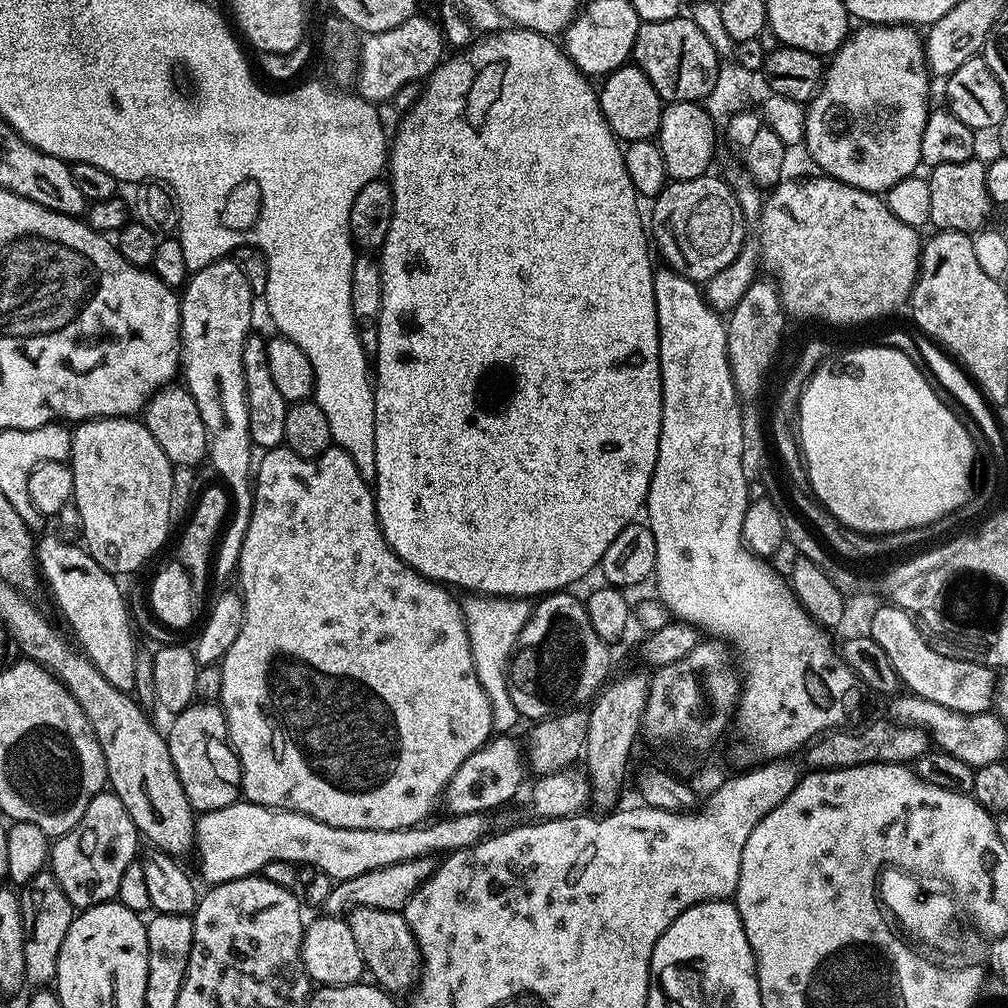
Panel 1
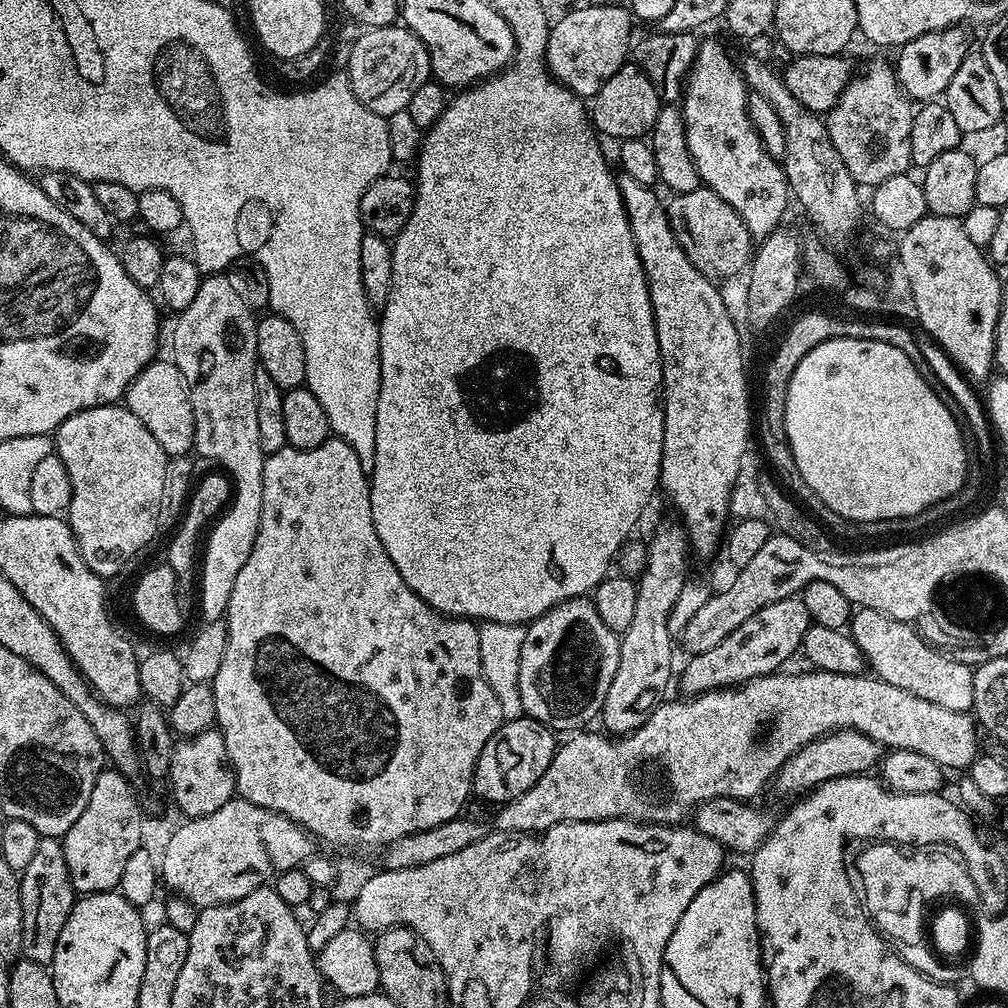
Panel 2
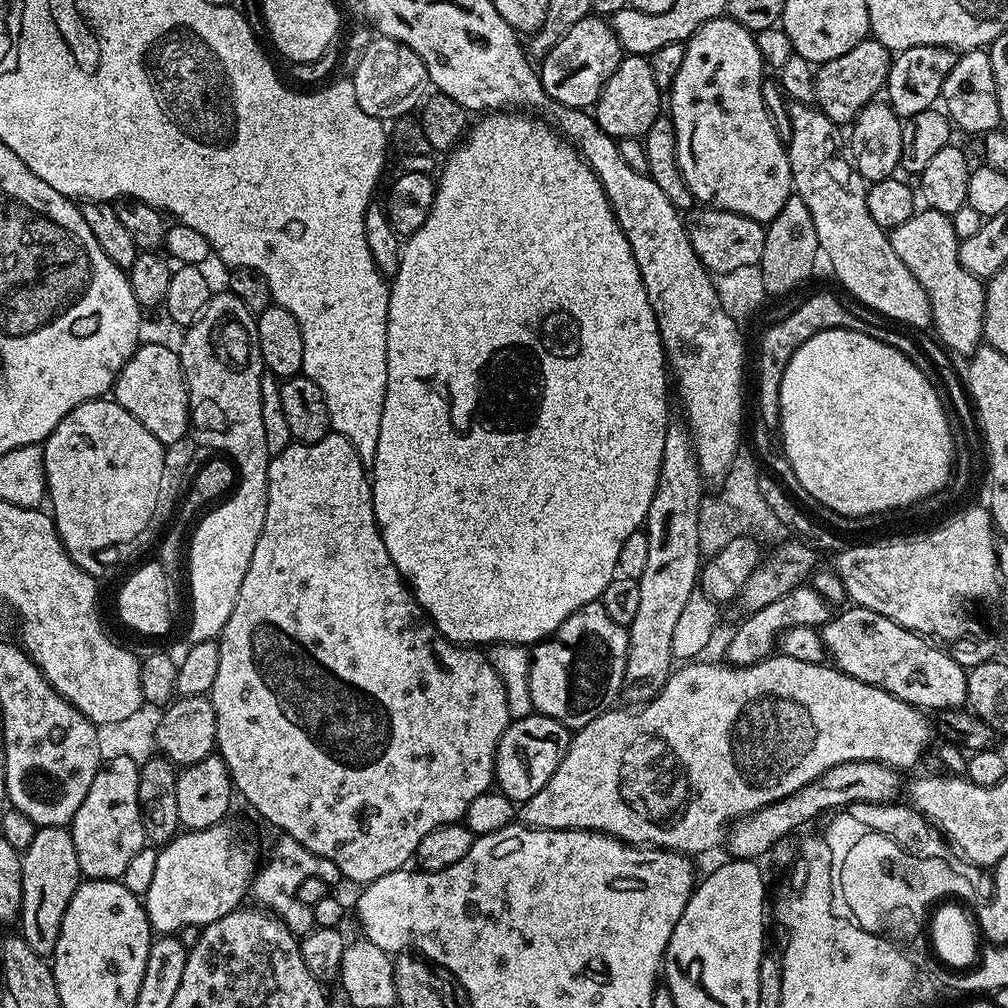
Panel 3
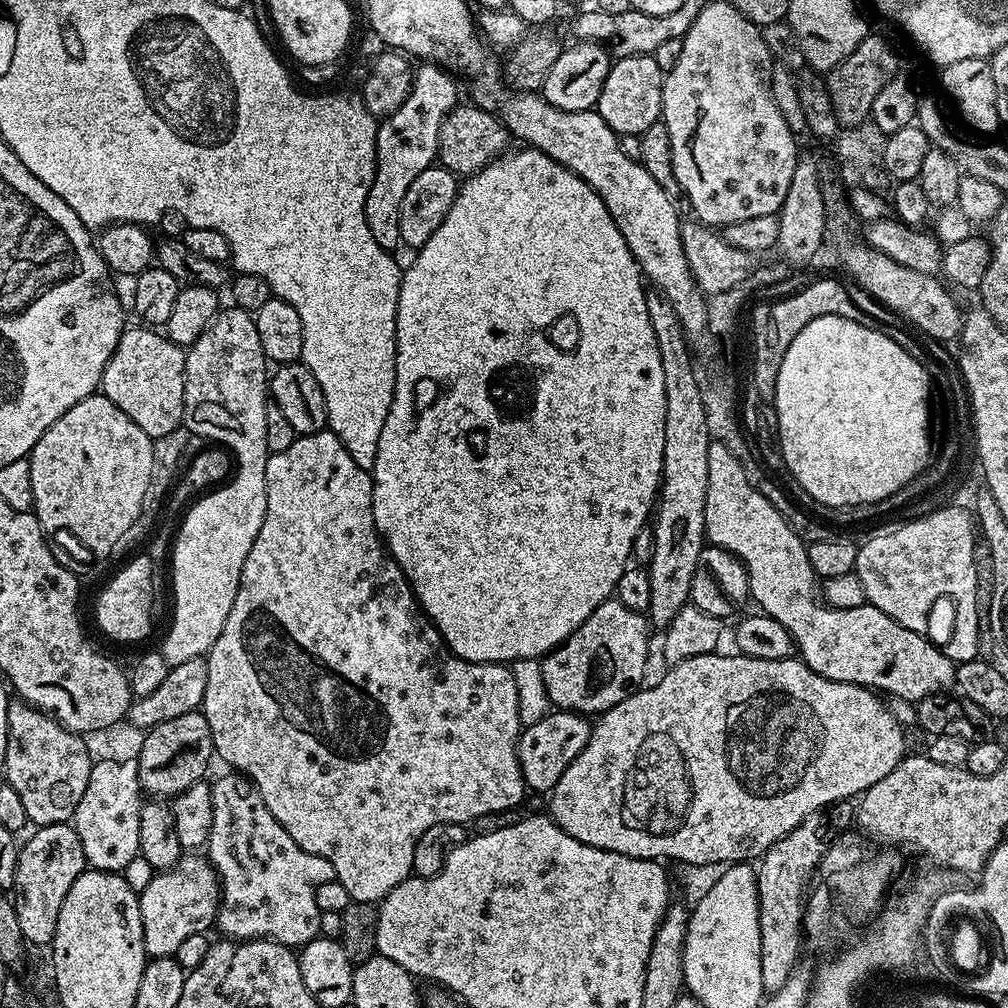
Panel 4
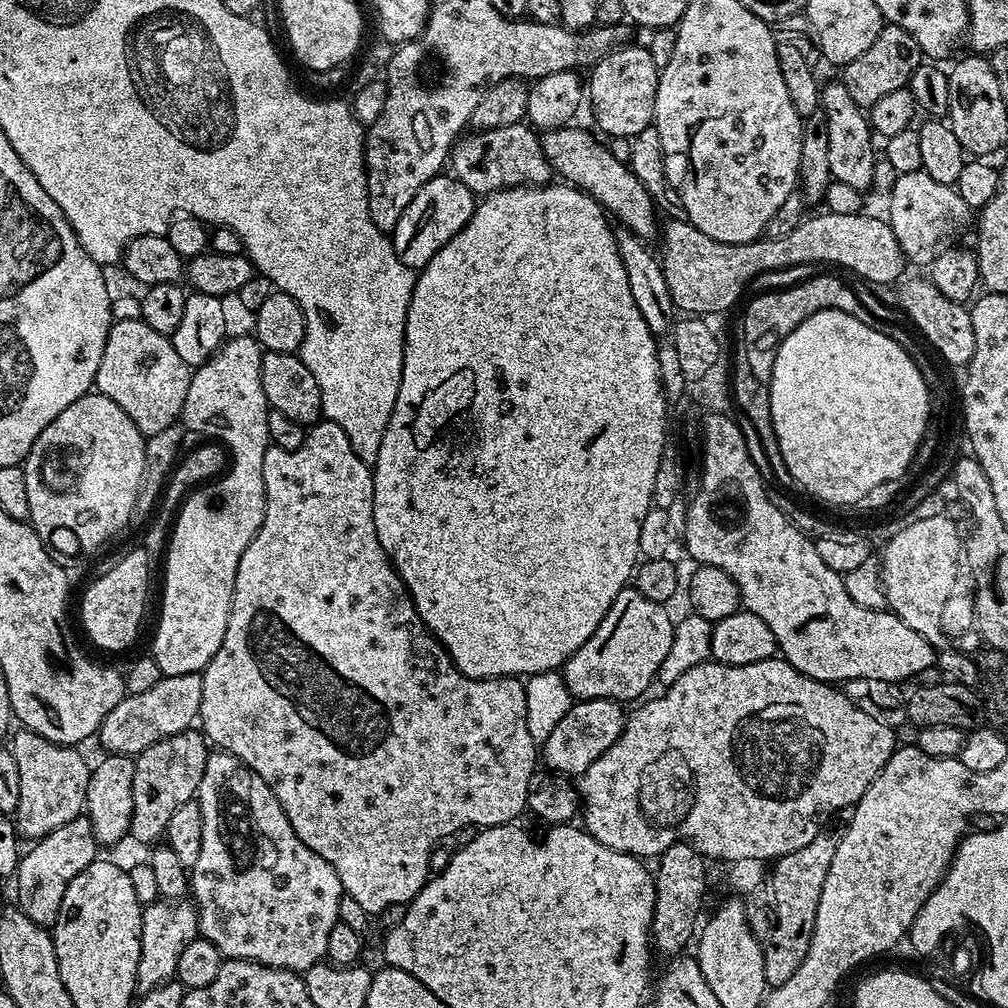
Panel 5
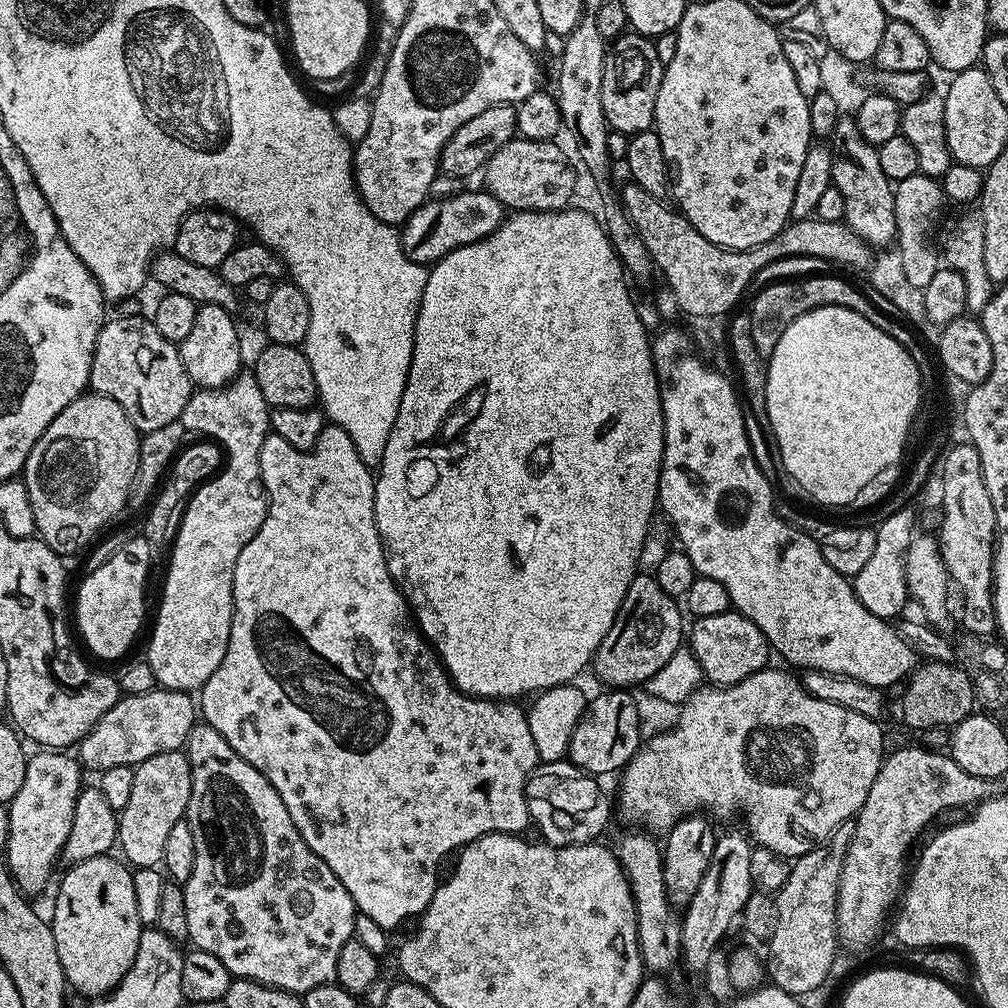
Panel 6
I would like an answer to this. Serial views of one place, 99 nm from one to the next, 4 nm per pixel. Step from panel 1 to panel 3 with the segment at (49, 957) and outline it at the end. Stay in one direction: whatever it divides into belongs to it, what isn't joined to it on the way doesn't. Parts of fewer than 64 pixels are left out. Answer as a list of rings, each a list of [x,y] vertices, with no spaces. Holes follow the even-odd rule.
[[[37,827],[34,840],[22,853],[22,906],[18,921],[19,931],[25,942],[39,956],[48,958],[56,950],[58,934],[62,930],[62,918],[66,906],[76,893],[76,887],[82,883],[78,866],[78,850],[74,850],[74,838],[67,827]]]

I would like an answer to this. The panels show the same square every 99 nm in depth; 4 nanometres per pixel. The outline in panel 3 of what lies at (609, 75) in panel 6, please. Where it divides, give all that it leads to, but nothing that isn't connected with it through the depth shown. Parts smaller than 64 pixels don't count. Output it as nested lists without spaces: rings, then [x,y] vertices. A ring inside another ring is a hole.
[[[625,55],[621,59],[618,70],[614,70],[614,74],[610,74],[610,78],[604,83],[602,94],[594,105],[594,115],[596,125],[613,138],[640,138],[650,130],[650,126],[654,126],[656,119],[662,115],[662,90],[654,82],[649,57]]]

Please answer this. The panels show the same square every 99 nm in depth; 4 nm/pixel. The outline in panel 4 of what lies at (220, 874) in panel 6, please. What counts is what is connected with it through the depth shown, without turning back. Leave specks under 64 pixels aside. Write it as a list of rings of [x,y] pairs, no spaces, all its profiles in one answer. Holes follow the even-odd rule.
[[[235,770],[225,773],[225,776],[211,781],[214,822],[206,845],[208,861],[220,880],[220,909],[216,911],[215,927],[221,928],[225,937],[234,940],[277,940],[279,944],[299,950],[320,935],[321,910],[316,891],[323,883],[336,879],[334,866],[330,866],[326,858],[302,850],[302,846],[282,830],[278,818],[266,810],[262,794],[258,794],[247,776],[241,776]]]

